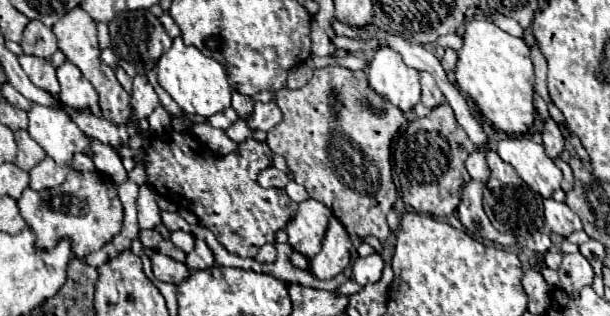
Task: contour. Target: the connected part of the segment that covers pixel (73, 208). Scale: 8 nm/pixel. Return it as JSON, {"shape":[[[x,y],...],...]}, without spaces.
{"shape":[[[71,170],[57,192],[53,188],[41,192],[25,188],[17,206],[27,226],[35,232],[35,246],[39,250],[51,250],[67,238],[73,242],[71,250],[77,258],[85,258],[87,254],[103,248],[113,240],[113,236],[117,236],[123,224],[123,206],[121,200],[117,200],[117,188],[113,180],[105,178],[101,172]]]}

